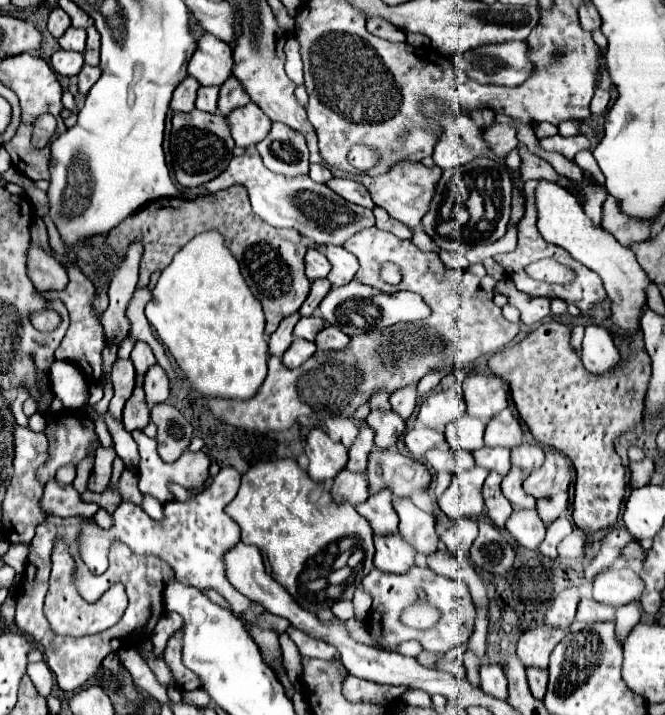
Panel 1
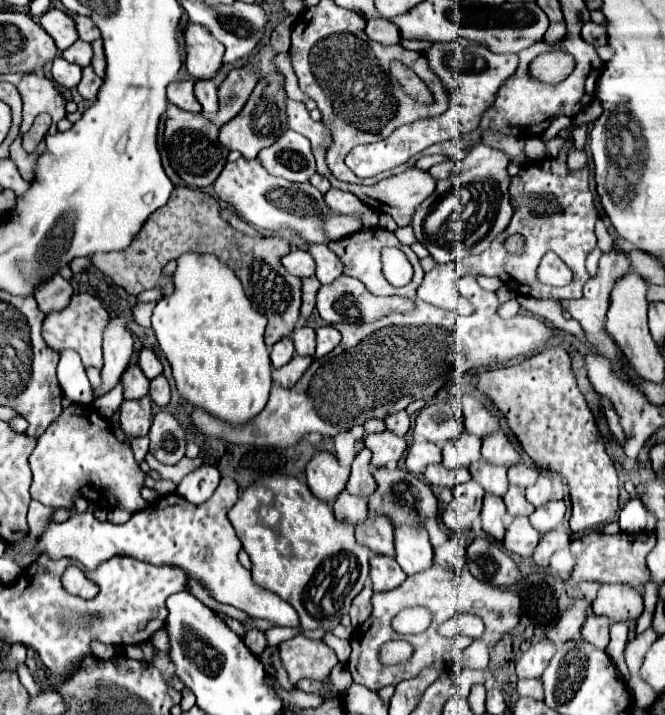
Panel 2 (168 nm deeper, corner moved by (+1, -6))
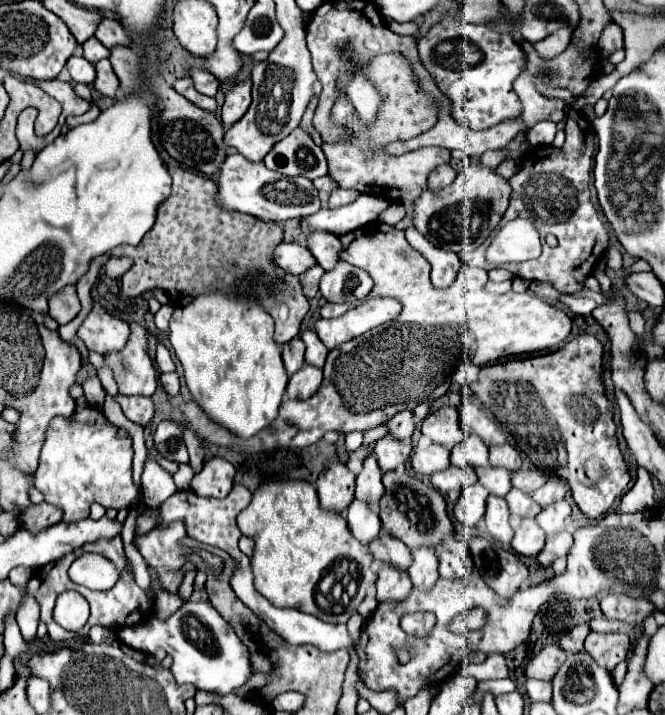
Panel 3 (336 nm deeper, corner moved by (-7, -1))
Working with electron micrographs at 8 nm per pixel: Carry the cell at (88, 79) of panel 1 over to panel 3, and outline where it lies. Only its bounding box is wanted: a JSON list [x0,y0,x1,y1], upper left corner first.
[94,59,118,97]

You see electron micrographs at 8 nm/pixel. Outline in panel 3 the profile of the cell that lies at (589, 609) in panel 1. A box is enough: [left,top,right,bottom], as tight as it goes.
[584,633,630,671]

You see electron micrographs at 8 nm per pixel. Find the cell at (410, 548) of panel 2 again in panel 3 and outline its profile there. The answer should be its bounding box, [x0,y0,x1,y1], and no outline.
[408,547,438,591]

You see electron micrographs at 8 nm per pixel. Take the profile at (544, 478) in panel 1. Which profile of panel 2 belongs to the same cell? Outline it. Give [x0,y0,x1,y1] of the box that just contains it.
[526,476,564,506]

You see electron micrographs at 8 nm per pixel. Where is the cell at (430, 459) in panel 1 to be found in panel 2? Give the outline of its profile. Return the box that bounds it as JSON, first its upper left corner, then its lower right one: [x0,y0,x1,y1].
[425,463,456,488]

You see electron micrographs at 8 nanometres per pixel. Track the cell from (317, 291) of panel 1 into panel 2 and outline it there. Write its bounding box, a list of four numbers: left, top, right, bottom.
[302,276,320,318]

